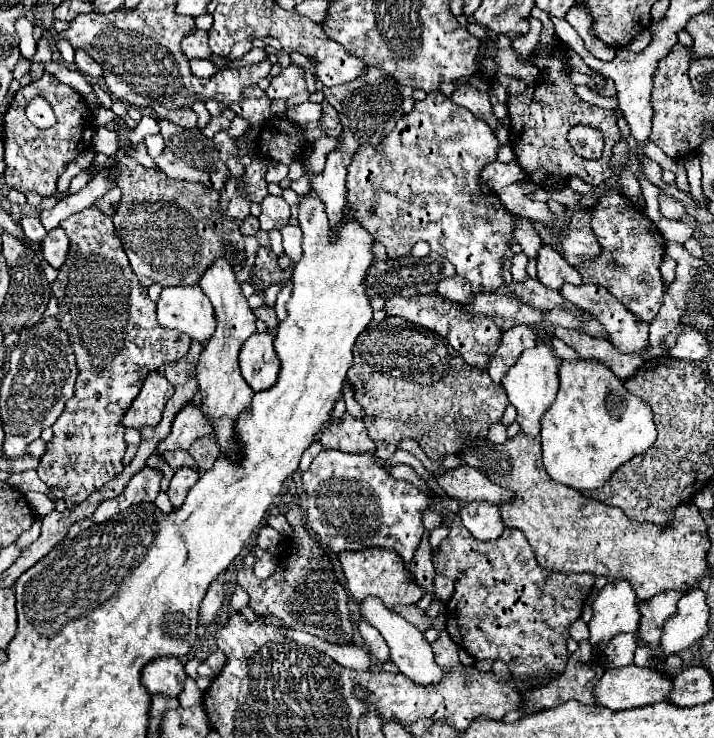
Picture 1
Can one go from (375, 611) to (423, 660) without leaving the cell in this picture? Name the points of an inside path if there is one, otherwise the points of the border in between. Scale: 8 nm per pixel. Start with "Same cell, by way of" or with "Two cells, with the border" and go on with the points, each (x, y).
Same cell, by way of (397, 640)

